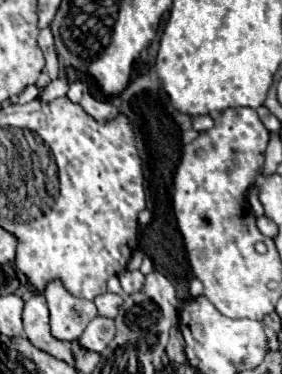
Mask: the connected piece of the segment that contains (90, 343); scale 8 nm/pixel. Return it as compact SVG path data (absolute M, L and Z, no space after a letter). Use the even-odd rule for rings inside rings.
M97 316L87 328L85 328L85 334L79 338L79 344L81 348L85 350L91 350L91 352L101 352L107 348L107 344L113 340L113 320L109 318L101 318Z

